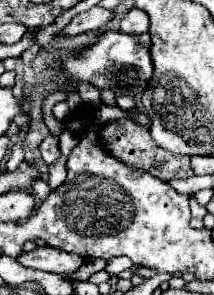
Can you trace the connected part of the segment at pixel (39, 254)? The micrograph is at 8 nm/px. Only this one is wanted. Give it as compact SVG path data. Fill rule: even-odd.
M45 246L45 248L31 250L27 254L21 254L19 262L27 268L55 272L61 276L71 276L83 264L83 258L77 254L69 254L65 250L53 248L53 246Z

